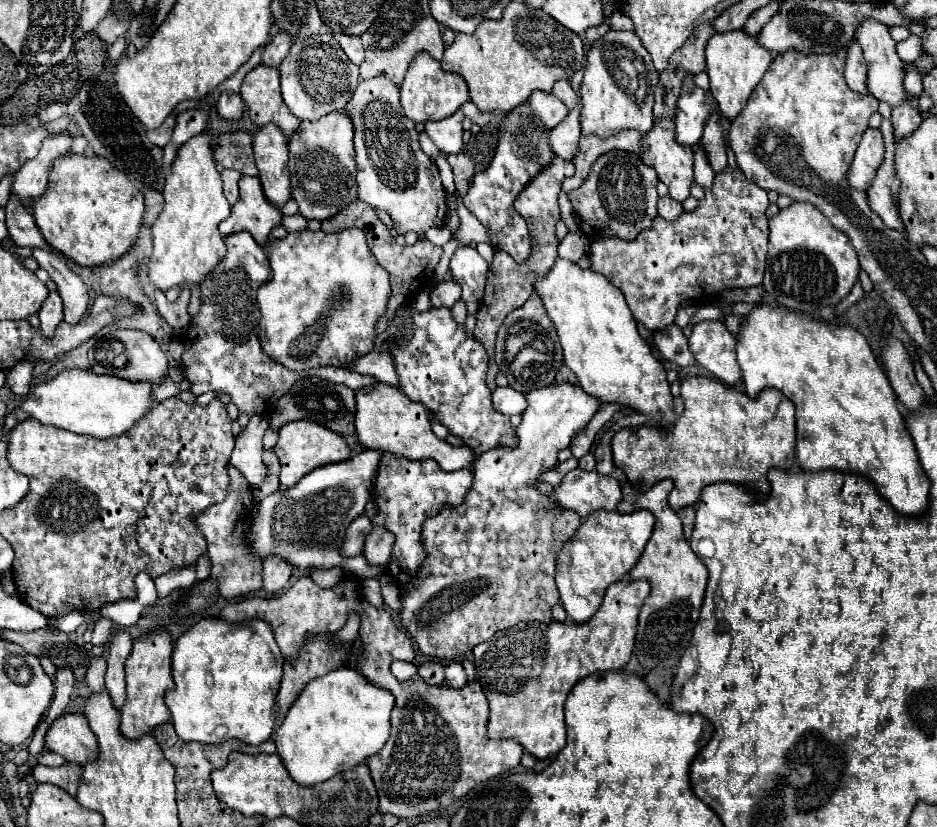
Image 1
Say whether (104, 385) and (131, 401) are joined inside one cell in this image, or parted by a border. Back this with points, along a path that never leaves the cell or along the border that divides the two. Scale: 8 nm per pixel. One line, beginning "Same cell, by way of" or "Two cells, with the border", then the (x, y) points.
Same cell, by way of (115, 401)

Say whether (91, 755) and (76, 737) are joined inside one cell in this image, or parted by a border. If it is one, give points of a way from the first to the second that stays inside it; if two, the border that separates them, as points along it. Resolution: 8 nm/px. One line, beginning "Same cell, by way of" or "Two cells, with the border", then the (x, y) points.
Same cell, by way of (81, 750)

